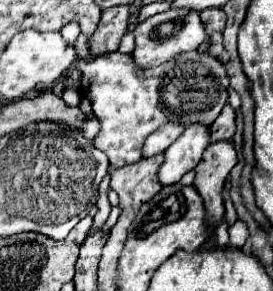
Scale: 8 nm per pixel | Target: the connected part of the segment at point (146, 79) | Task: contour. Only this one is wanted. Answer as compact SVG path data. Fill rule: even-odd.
M121 52L101 54L93 62L79 60L77 64L83 72L81 94L91 98L93 114L101 122L101 132L93 144L107 154L113 168L137 162L145 138L161 124L169 120L213 124L227 102L227 70L209 54L185 52L151 70L137 70L133 58Z

